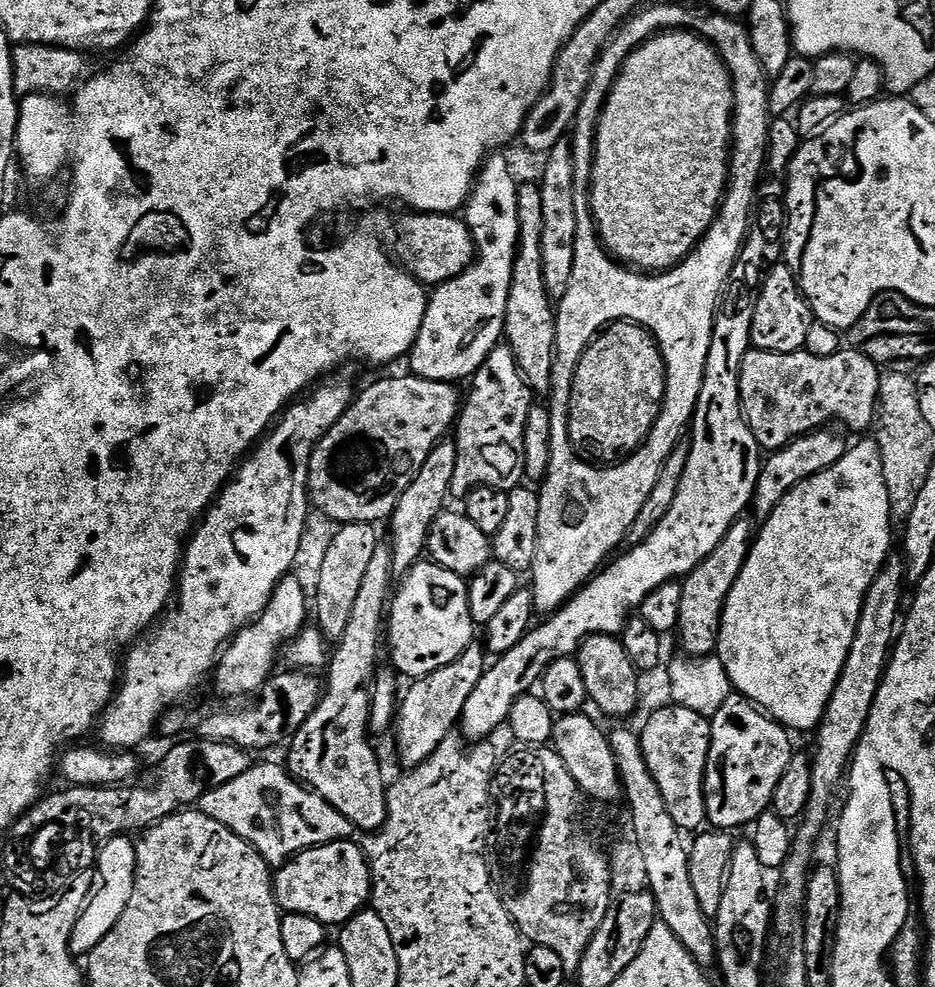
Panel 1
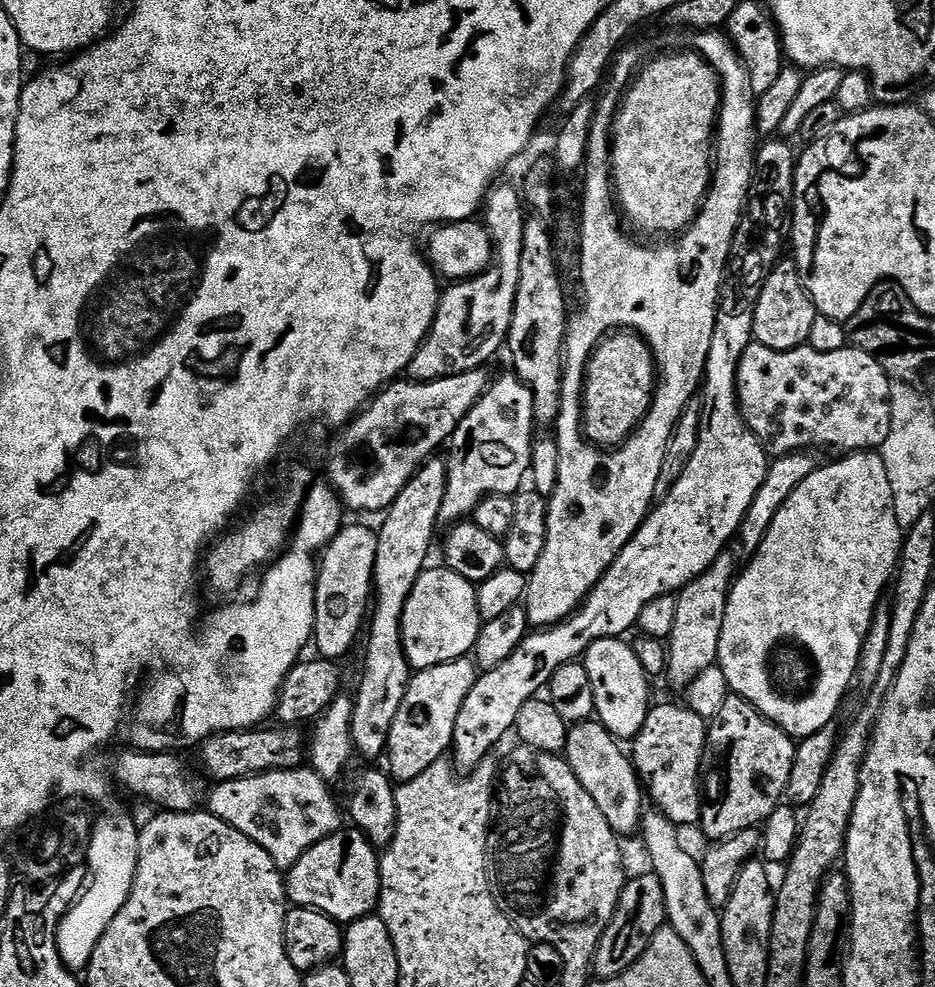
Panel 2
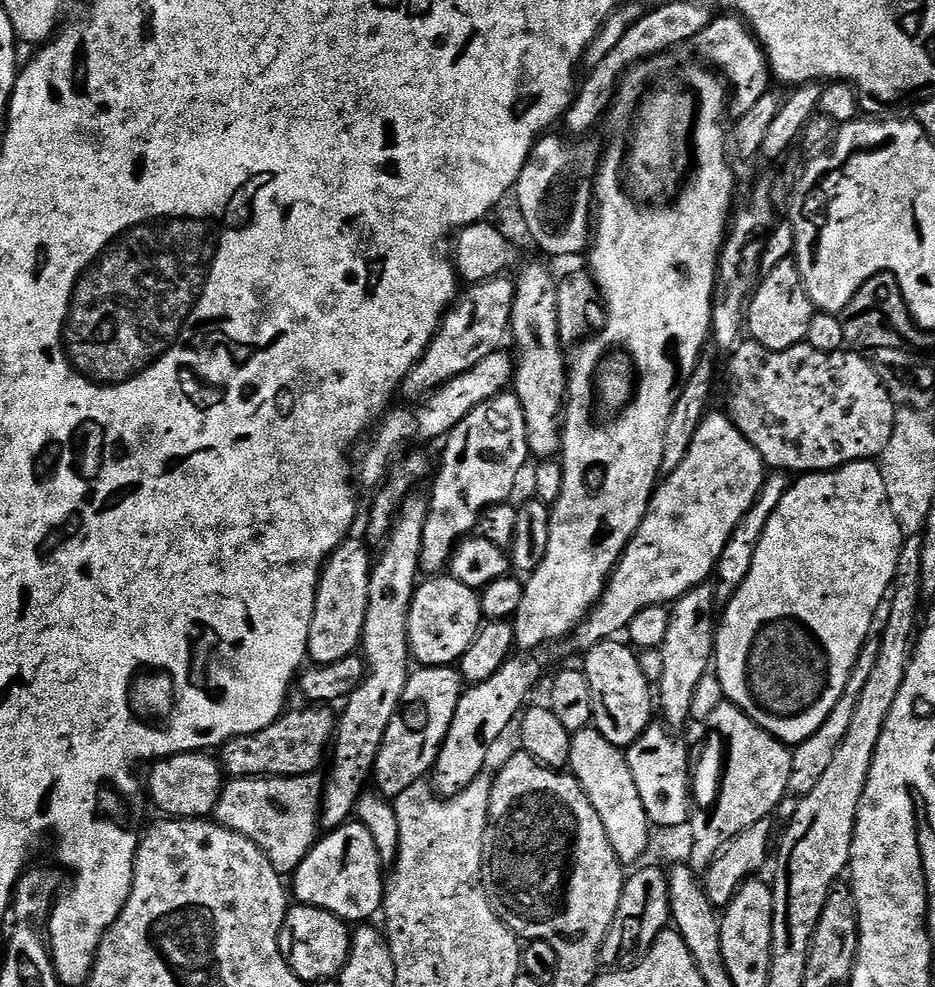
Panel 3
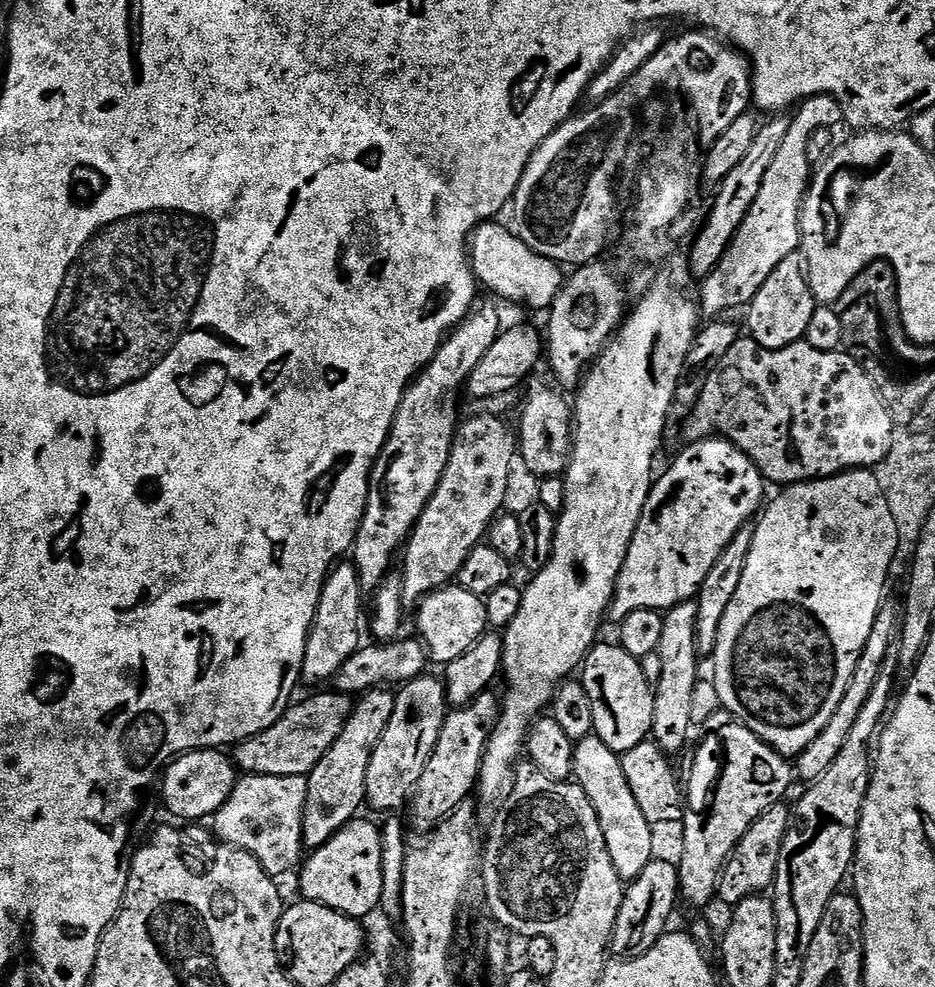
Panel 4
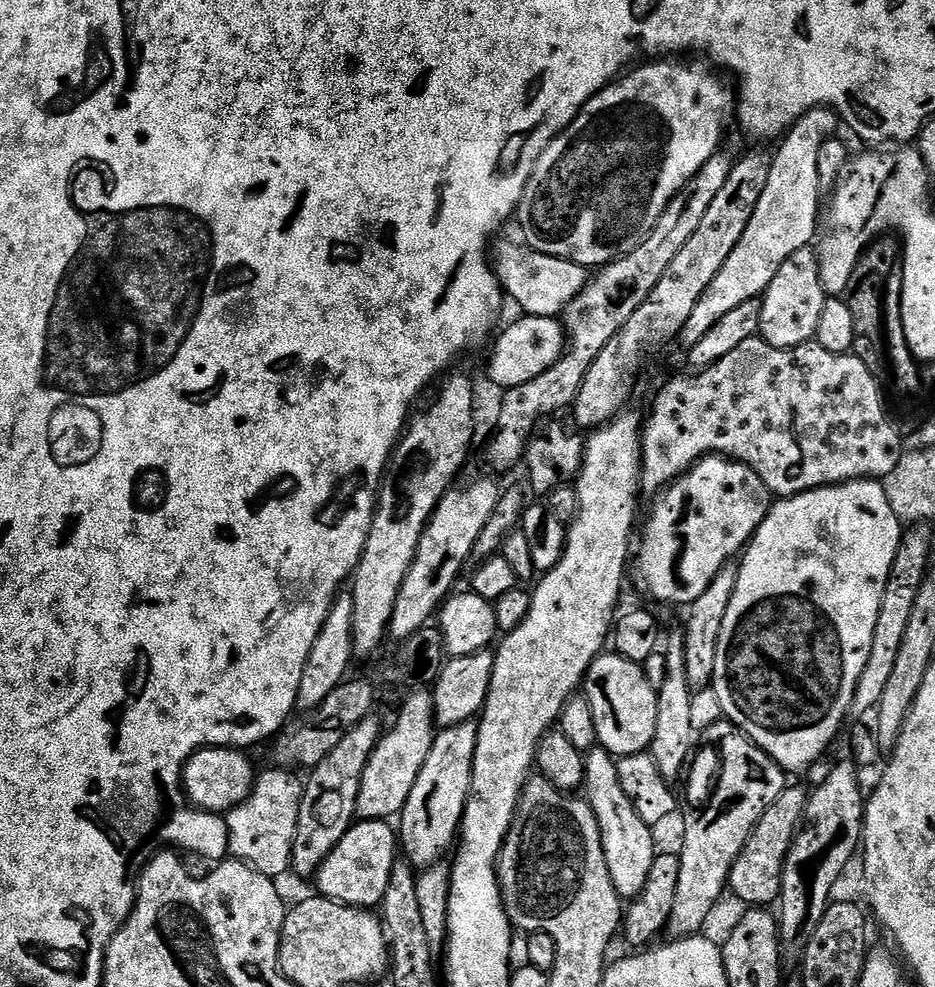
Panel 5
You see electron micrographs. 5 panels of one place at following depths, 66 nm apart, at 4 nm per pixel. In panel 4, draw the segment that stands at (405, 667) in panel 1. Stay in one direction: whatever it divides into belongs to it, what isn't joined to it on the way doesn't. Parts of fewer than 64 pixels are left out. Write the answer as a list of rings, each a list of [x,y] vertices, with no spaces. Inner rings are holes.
[[[459,586],[441,588],[439,592],[425,596],[420,601],[416,614],[416,624],[420,627],[419,639],[424,641],[429,657],[435,663],[437,660],[440,666],[447,666],[454,662],[454,658],[462,658],[462,654],[471,650],[489,627],[485,601]]]

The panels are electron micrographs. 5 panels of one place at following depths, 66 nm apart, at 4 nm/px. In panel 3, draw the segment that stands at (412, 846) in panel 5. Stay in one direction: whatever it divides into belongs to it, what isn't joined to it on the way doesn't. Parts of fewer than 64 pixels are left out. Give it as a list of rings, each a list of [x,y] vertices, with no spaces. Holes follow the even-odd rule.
[[[513,655],[495,674],[486,678],[486,682],[471,685],[461,696],[458,710],[454,710],[454,722],[450,722],[450,730],[442,742],[440,753],[436,756],[436,767],[430,776],[431,783],[441,796],[458,795],[485,771],[488,751],[511,724],[513,727],[525,707],[524,699],[531,694],[532,687],[544,672],[543,666],[532,656],[535,655]]]

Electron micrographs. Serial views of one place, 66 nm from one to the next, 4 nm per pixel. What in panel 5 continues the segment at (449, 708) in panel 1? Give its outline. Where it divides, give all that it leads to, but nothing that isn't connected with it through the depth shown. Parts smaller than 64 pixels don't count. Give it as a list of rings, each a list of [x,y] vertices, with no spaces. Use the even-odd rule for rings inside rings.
[[[412,690],[407,693],[404,705],[392,724],[392,729],[385,731],[375,750],[370,754],[370,762],[366,762],[366,770],[360,775],[360,789],[358,790],[358,802],[356,803],[356,815],[360,820],[388,820],[399,817],[404,809],[406,798],[410,796],[410,790],[426,762],[426,758],[432,749],[434,739],[434,721],[436,711],[432,705],[432,693],[428,690]]]

